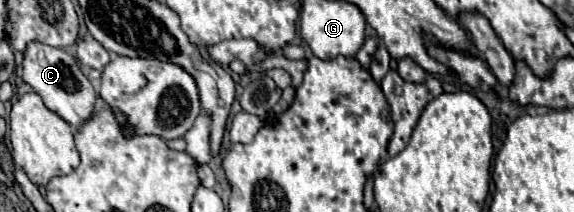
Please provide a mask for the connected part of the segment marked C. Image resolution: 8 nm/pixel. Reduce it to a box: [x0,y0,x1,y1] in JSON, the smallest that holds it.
[23,42,97,128]

